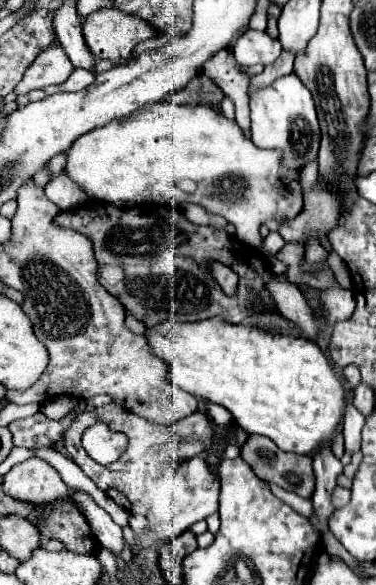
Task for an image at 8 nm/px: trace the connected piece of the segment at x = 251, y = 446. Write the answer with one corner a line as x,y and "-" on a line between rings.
251,434
247,438
247,442
241,446
241,458
251,466
251,470
271,482
271,484
277,484
281,486
283,490
287,492
295,492
303,498
311,498
313,490
315,490
315,474
313,474
313,458
311,456
299,456
299,454
289,454
289,452
283,452
275,446
273,440
265,438
265,436
257,436
257,434

